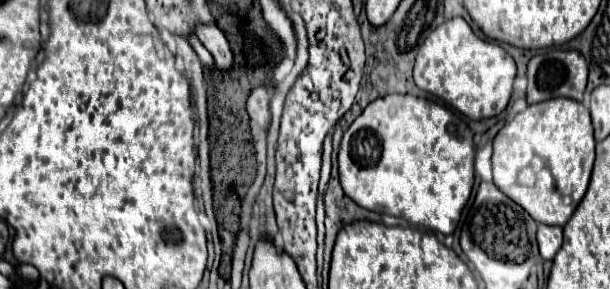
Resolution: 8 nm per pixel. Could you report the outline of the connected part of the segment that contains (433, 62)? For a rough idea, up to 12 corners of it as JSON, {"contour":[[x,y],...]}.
{"contour":[[464,18],[418,48],[414,82],[470,120],[506,110],[516,64]]}

